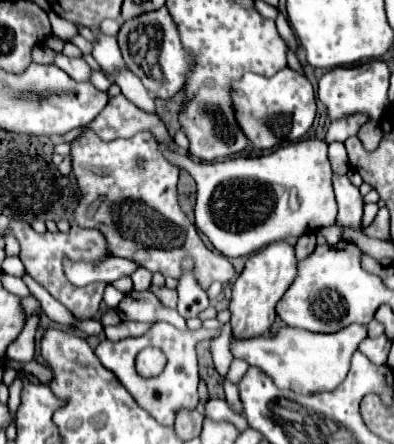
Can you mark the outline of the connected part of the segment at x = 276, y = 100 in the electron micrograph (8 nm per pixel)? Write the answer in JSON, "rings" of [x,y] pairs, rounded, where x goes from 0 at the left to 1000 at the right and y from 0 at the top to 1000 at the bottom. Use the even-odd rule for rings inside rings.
{"rings":[[[721,153],[685,176],[624,162],[609,180],[589,185],[584,216],[594,266],[609,293],[624,302],[629,320],[660,338],[756,320],[787,293],[802,261],[797,198],[777,171],[741,153]]]}

